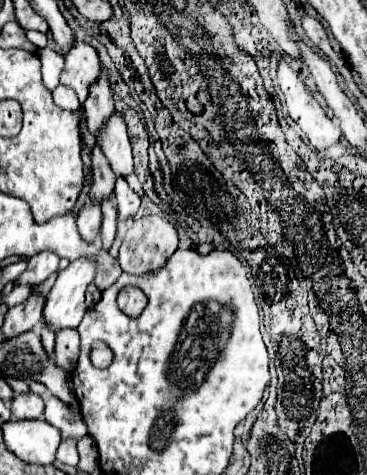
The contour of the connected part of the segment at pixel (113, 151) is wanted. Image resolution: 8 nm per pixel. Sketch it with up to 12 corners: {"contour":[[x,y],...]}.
{"contour":[[116,112],[98,136],[112,170],[134,174],[124,118]]}

